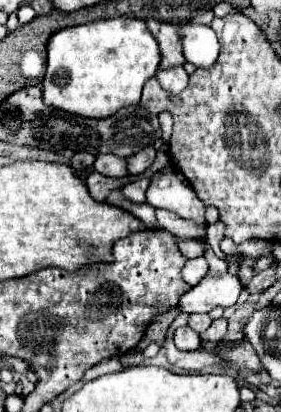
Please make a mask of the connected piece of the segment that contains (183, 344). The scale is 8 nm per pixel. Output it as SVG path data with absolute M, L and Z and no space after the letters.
M185 325L185 327L179 327L175 331L175 345L181 351L195 351L195 349L199 349L201 339L199 339L199 335L195 331L191 331L191 327Z

